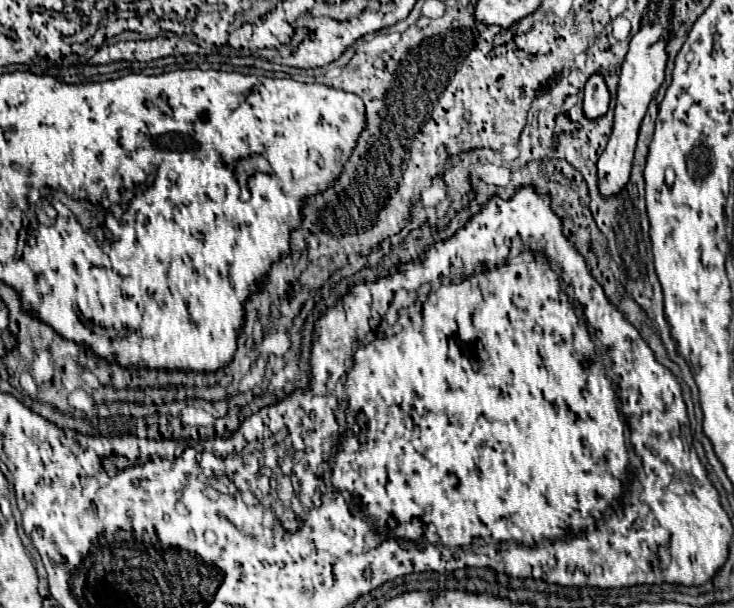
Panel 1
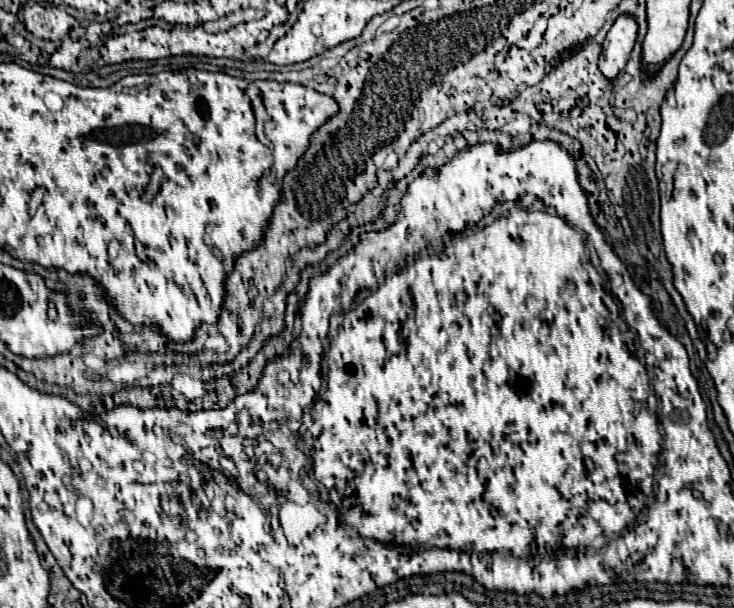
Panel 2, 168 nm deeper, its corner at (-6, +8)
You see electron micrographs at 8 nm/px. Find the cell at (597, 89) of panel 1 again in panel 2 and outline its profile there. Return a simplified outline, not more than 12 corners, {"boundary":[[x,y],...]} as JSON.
{"boundary":[[618,17],[602,43],[598,69],[614,81],[626,65],[638,25]]}

